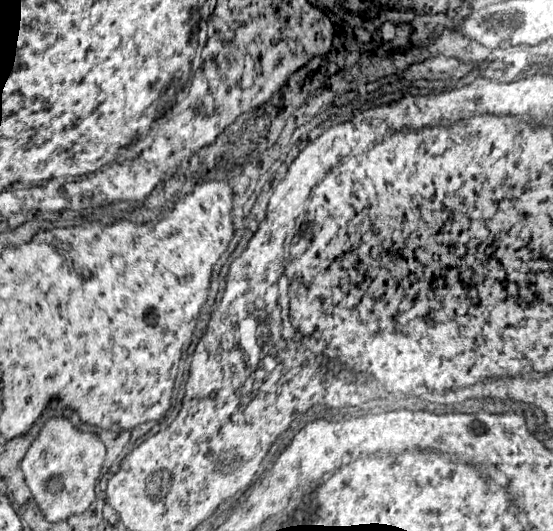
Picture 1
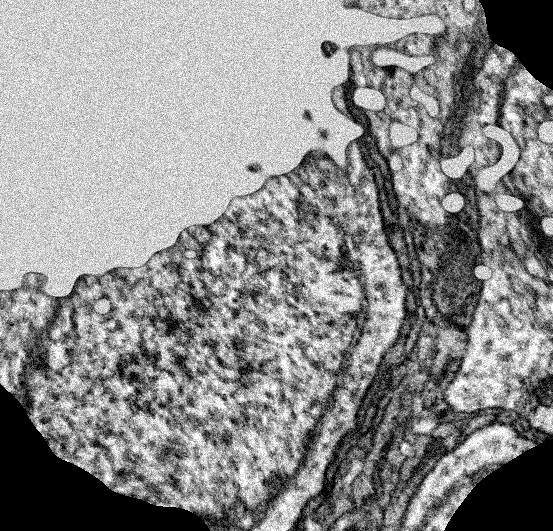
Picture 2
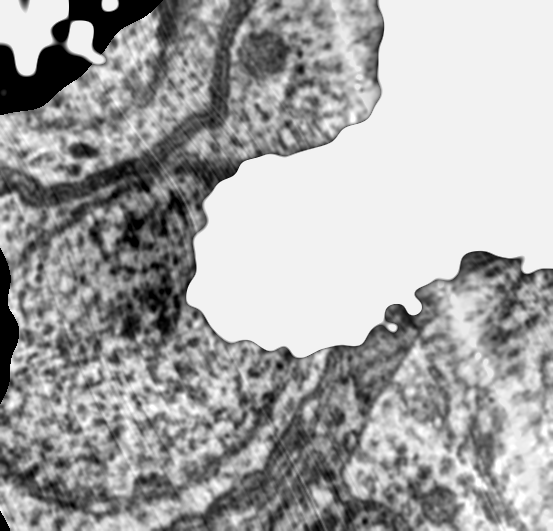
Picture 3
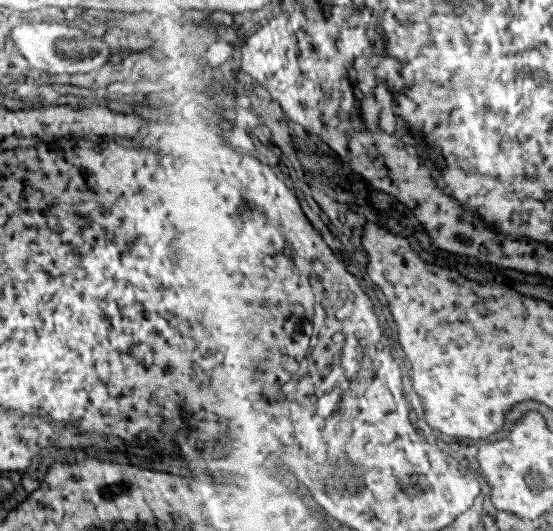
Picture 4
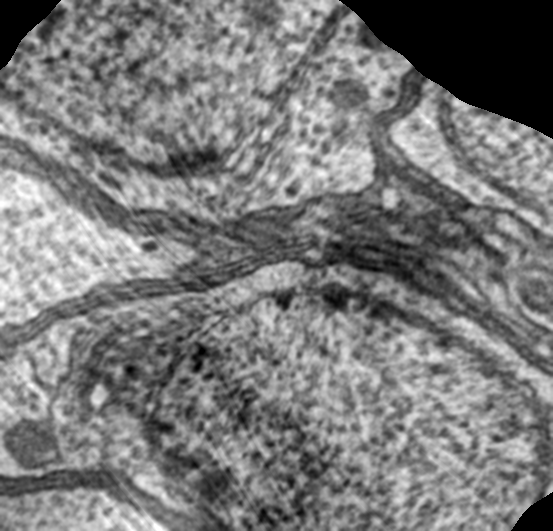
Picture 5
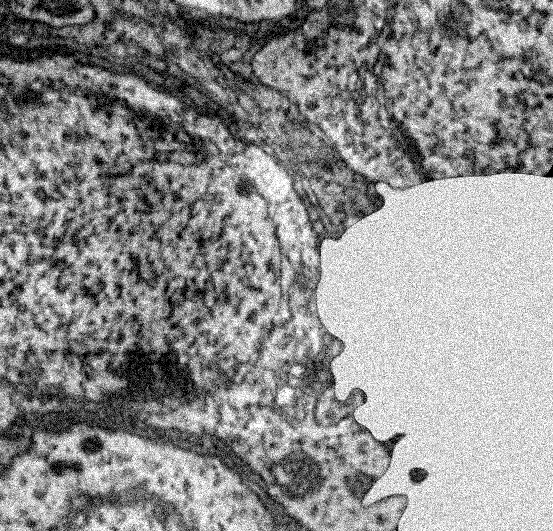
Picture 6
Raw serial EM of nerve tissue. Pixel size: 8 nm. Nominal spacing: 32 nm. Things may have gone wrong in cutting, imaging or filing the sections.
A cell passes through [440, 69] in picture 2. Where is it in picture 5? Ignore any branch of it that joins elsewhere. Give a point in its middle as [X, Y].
[18, 249]

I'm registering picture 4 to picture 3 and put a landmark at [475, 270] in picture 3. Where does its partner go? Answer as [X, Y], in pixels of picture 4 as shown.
[447, 247]

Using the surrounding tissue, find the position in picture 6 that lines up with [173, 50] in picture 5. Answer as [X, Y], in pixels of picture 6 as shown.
[482, 105]

